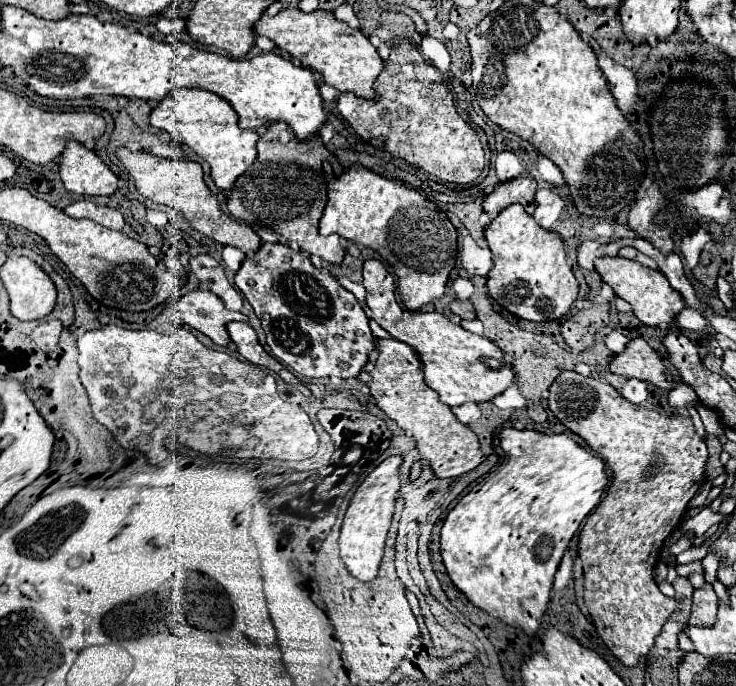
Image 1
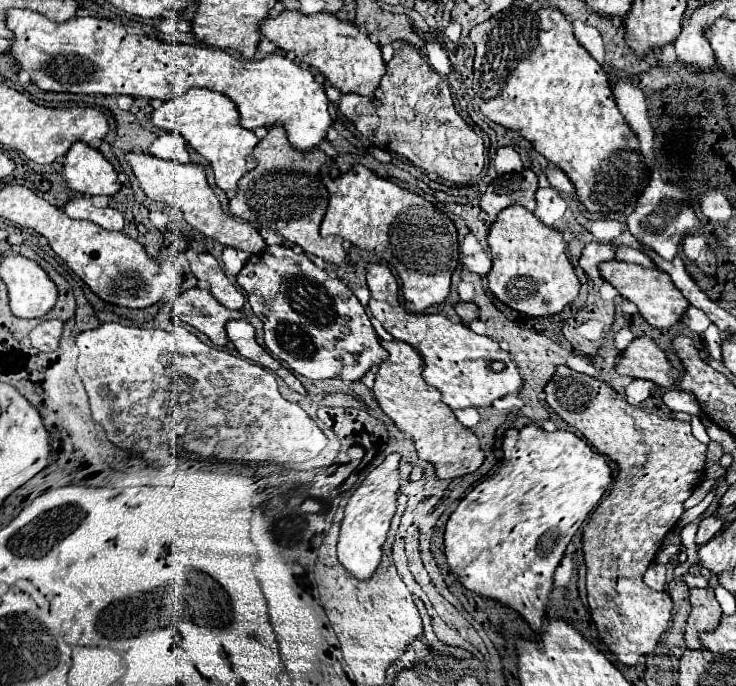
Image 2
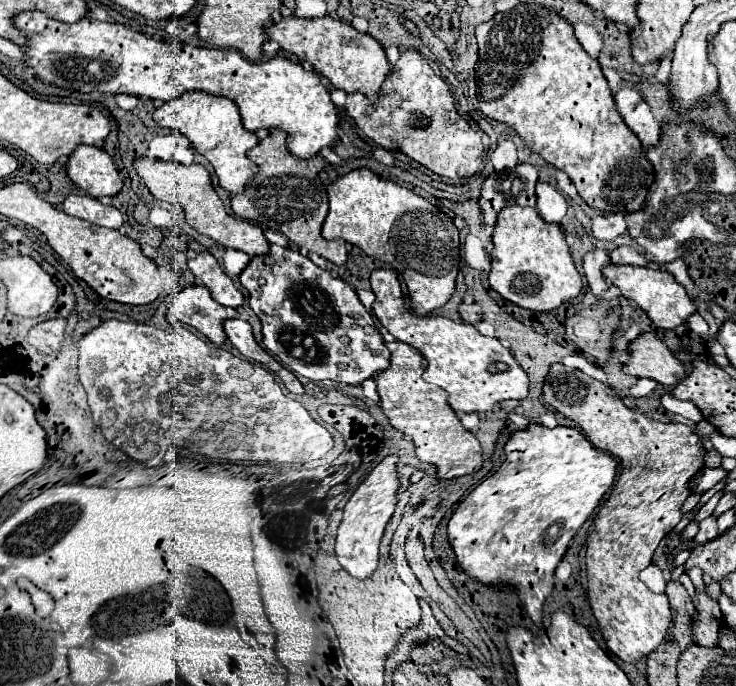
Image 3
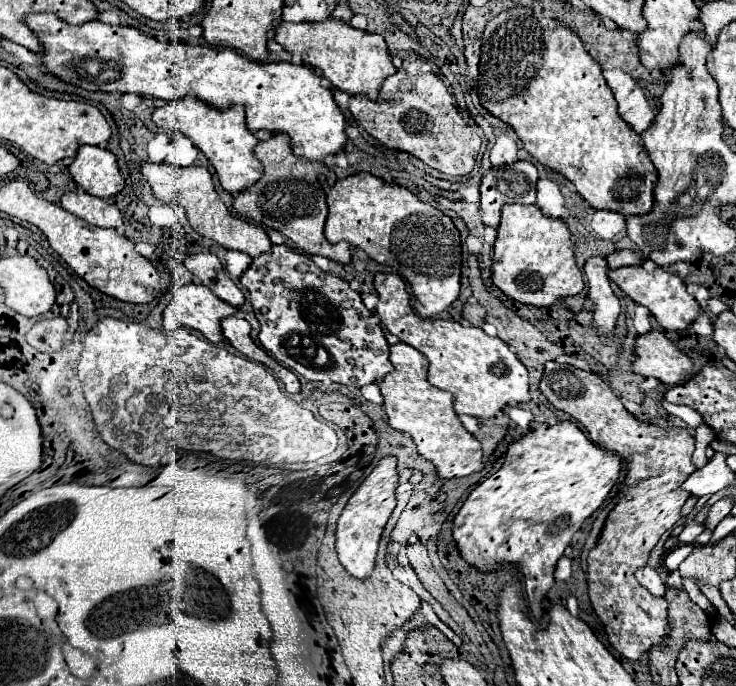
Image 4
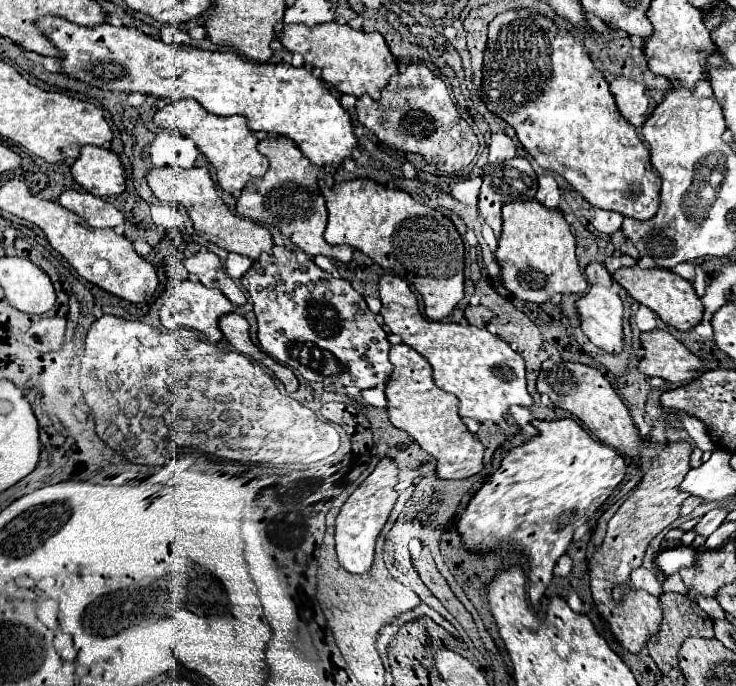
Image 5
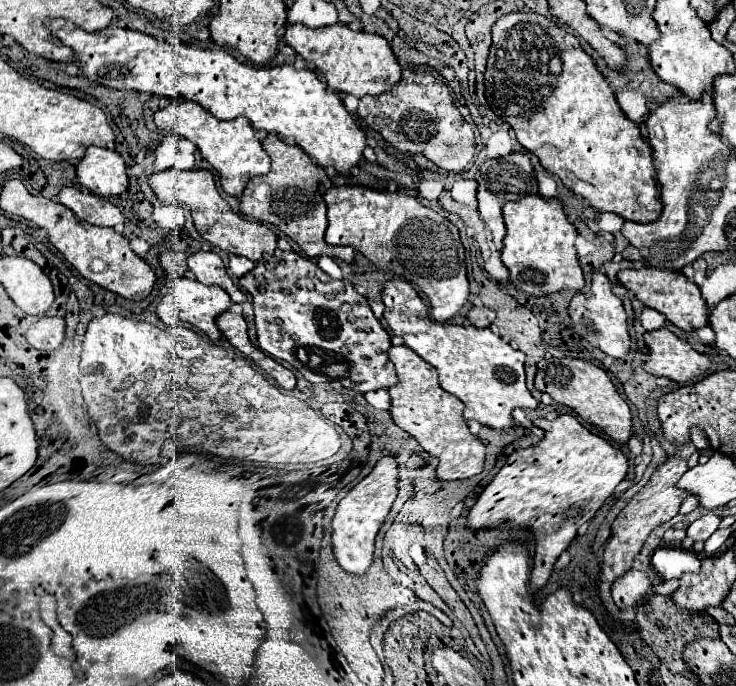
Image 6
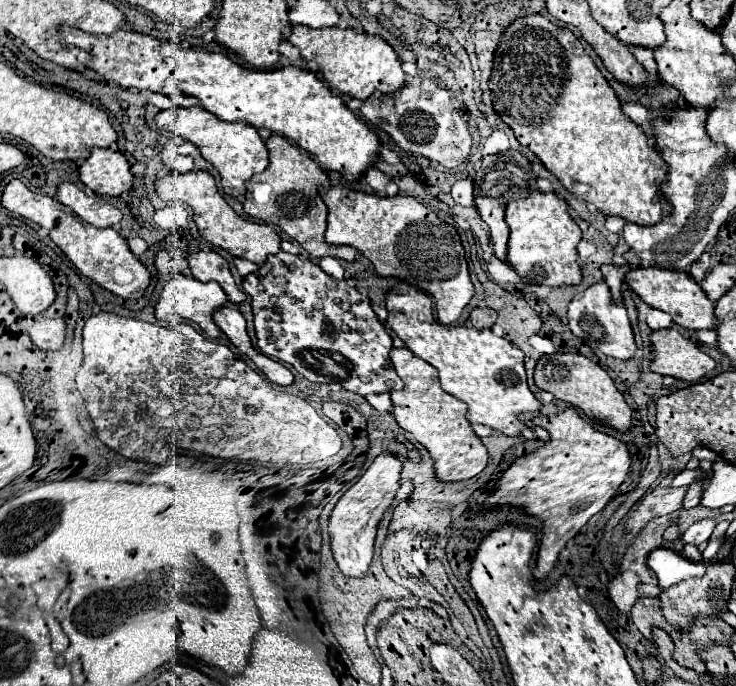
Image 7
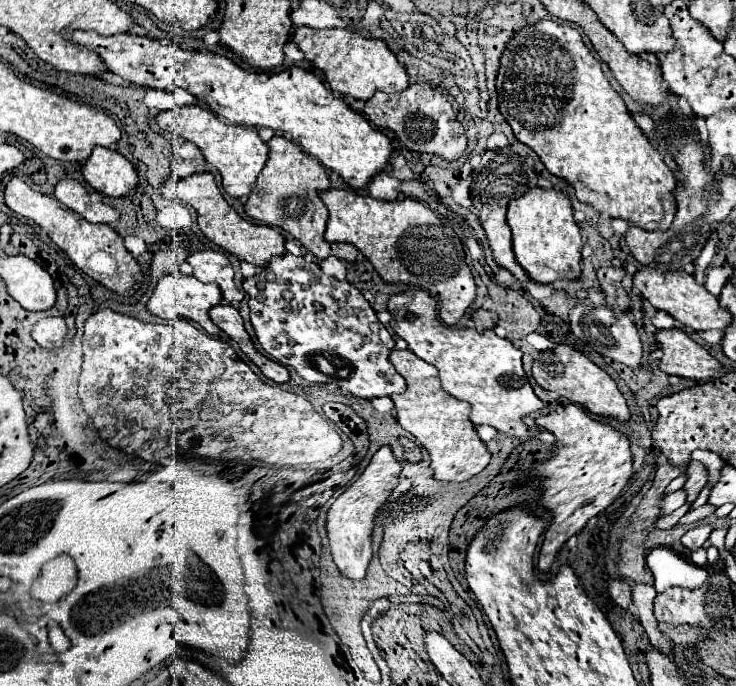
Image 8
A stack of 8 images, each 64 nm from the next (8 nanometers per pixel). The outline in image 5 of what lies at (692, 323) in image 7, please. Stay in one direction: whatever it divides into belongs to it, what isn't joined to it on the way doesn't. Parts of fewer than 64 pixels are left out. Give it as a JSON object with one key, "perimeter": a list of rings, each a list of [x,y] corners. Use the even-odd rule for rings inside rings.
{"perimeter":[[[632,266],[632,268],[620,268],[612,274],[612,278],[640,304],[648,306],[650,310],[654,310],[668,326],[674,326],[678,330],[690,330],[696,324],[702,322],[702,314],[704,314],[704,304],[700,300],[700,296],[696,294],[694,286],[684,280],[682,276],[666,270],[666,268],[640,268],[640,266]]]}

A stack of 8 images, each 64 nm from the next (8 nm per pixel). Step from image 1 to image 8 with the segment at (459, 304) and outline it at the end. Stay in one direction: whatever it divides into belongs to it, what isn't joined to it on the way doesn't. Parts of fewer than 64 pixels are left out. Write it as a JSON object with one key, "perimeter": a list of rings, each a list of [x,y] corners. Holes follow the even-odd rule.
{"perimeter":[[[476,310],[476,312],[472,314],[472,320],[474,320],[474,324],[476,324],[476,330],[478,330],[478,332],[484,332],[484,330],[496,326],[498,316],[496,316],[494,312],[488,312],[488,310]]]}

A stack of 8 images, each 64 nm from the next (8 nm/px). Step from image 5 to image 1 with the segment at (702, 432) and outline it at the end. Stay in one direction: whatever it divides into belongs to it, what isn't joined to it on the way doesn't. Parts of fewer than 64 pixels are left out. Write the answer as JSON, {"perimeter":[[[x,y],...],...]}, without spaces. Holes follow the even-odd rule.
{"perimeter":[[[678,384],[674,390],[670,390],[668,404],[672,408],[690,408],[690,406],[698,404],[698,396],[696,396],[696,392],[690,386]]]}

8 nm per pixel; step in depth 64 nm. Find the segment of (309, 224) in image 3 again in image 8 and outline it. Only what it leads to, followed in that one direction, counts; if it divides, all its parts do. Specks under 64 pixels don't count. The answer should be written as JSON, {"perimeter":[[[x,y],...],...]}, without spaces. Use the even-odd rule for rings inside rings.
{"perimeter":[[[274,136],[268,142],[270,154],[264,170],[258,176],[258,182],[248,196],[246,202],[246,214],[254,220],[260,220],[268,226],[278,226],[292,234],[300,244],[314,254],[316,258],[324,260],[328,256],[336,256],[346,262],[354,262],[358,248],[354,244],[344,242],[328,242],[324,238],[326,220],[328,220],[328,208],[320,200],[320,192],[330,188],[328,172],[326,168],[312,156],[308,156],[300,146],[296,146],[292,140],[284,136]]]}

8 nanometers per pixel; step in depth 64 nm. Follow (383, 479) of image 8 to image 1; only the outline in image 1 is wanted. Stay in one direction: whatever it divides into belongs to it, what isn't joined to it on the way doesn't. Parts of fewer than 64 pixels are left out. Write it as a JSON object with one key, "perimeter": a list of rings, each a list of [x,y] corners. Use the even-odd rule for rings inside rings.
{"perimeter":[[[388,456],[380,466],[376,466],[364,478],[364,482],[356,488],[342,522],[340,558],[346,564],[348,572],[362,582],[372,580],[376,576],[382,554],[384,554],[384,542],[386,542],[386,534],[392,522],[392,514],[394,514],[396,498],[400,490],[400,474],[398,474],[400,462],[402,462],[402,456]]]}

